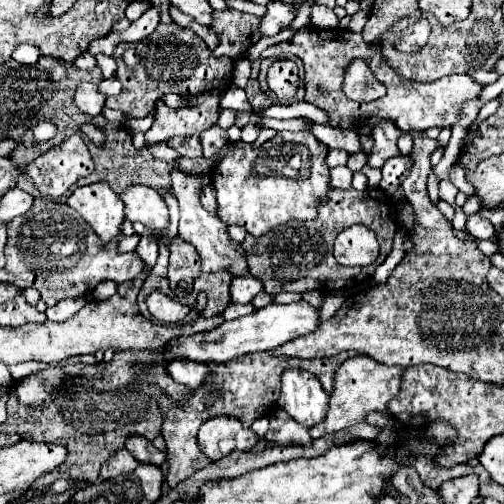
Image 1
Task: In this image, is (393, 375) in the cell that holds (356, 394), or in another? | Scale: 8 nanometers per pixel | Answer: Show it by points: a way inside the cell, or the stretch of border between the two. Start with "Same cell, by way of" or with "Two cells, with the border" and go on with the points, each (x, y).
Same cell, by way of (360, 389)

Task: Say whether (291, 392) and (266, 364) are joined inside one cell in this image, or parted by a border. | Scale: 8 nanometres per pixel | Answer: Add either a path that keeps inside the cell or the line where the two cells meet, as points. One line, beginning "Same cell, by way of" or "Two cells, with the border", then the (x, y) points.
Two cells, with the border (279, 408), (278, 399), (281, 395), (281, 378), (285, 370), (288, 369), (301, 369), (315, 374), (319, 384), (322, 384), (322, 389), (329, 396)

